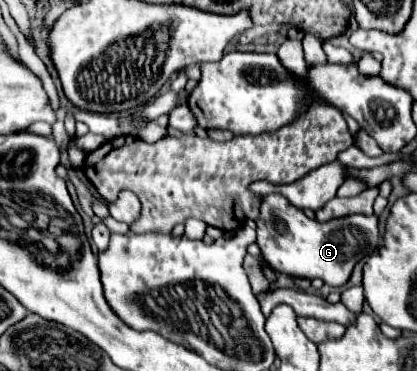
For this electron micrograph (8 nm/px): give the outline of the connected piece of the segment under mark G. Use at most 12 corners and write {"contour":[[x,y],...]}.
{"contour":[[282,194],[258,218],[264,260],[344,286],[378,244],[376,216],[310,220]]}

